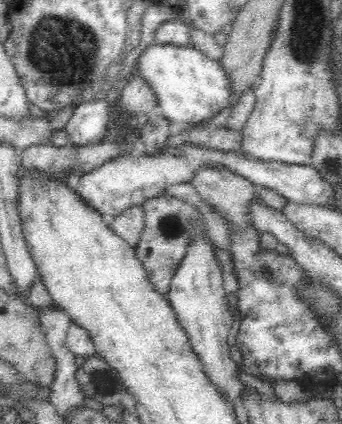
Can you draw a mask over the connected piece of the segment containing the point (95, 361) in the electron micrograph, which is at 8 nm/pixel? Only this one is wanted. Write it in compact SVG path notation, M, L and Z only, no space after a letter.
M90 355L88 361L77 369L76 376L82 393L91 405L117 408L127 403L128 388L103 357Z

